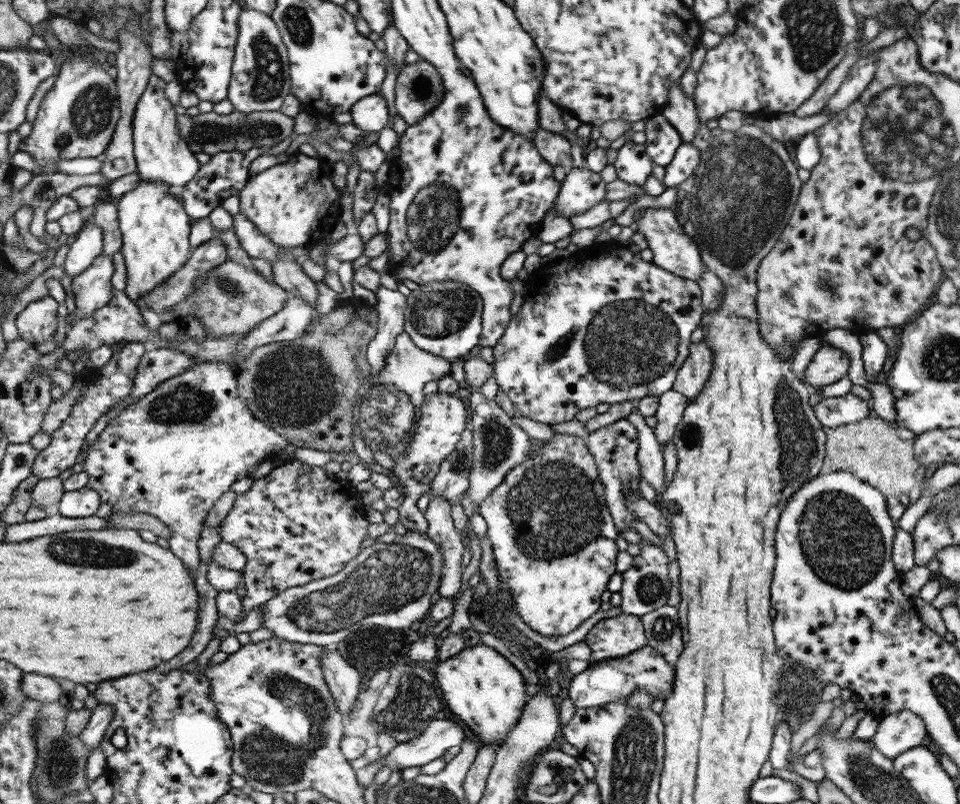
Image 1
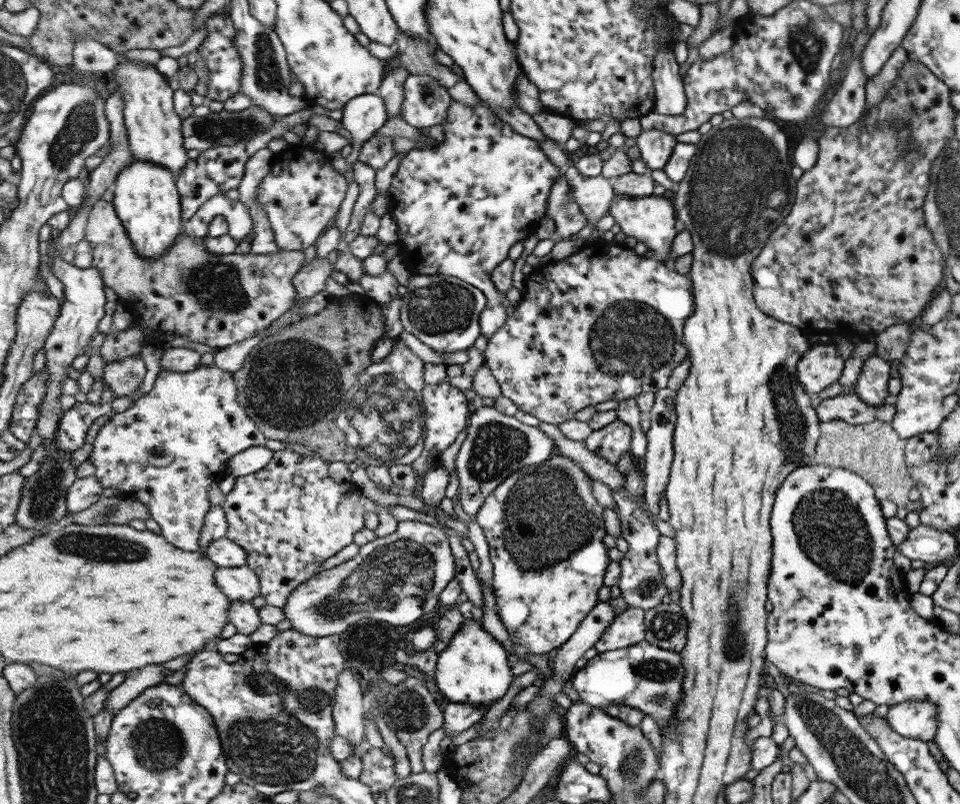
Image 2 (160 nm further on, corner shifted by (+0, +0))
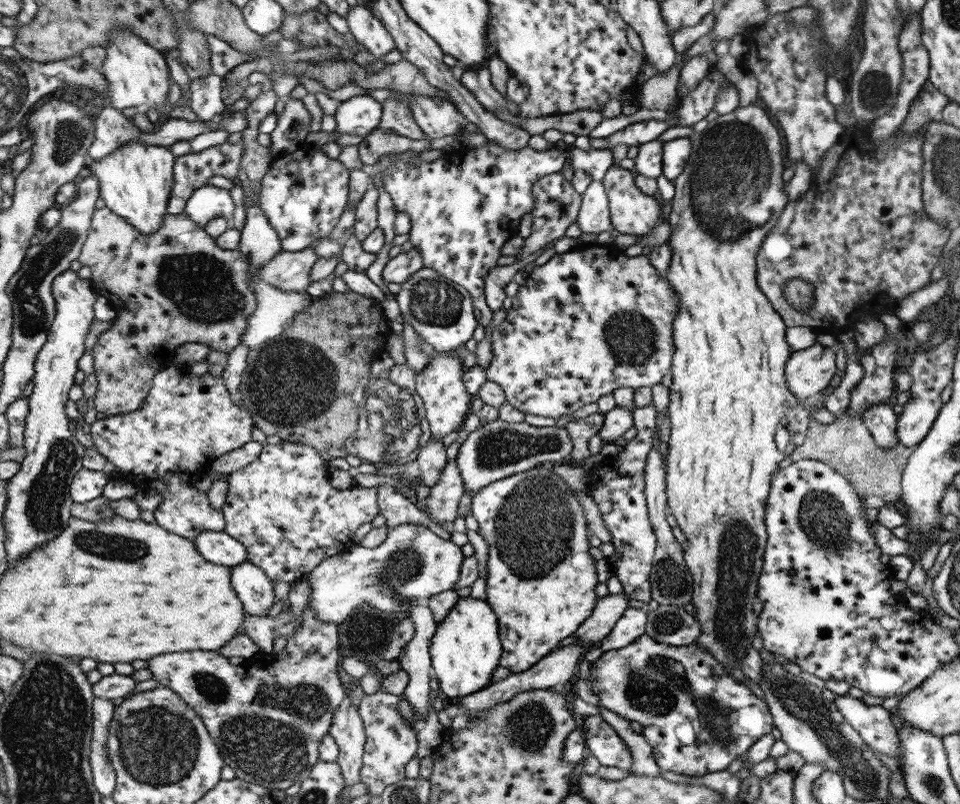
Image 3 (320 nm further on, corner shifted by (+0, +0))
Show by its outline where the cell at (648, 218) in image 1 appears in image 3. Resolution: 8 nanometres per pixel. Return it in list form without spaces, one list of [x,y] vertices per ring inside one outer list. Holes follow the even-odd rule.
[[[615,164],[609,168],[602,183],[609,195],[612,223],[619,233],[632,234],[639,238],[664,220],[666,208],[659,208],[661,207],[660,201],[655,201],[652,195],[647,195],[638,189],[633,171],[618,167]]]

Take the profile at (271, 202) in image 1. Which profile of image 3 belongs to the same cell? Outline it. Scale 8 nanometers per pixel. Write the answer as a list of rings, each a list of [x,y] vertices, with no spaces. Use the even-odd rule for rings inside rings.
[[[321,150],[285,154],[271,165],[262,180],[260,205],[273,228],[280,234],[283,251],[299,252],[308,249],[315,240],[327,238],[339,224],[349,202],[349,168],[341,162],[341,158],[331,158]]]

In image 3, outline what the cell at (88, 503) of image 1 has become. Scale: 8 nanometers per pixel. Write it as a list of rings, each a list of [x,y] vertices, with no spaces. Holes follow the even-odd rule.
[[[83,467],[71,486],[73,502],[87,503],[104,496],[105,488],[111,480],[106,472]]]

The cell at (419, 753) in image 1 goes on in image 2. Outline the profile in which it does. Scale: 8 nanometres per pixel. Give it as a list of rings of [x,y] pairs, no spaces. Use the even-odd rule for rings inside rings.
[[[446,702],[443,708],[443,727],[447,734],[459,734],[485,716],[488,708],[485,705],[461,704]]]

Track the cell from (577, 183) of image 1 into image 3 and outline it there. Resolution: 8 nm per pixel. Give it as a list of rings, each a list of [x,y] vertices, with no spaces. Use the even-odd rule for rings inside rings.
[[[593,181],[582,194],[582,205],[576,220],[582,232],[601,234],[614,229],[610,215],[610,200],[605,185]]]

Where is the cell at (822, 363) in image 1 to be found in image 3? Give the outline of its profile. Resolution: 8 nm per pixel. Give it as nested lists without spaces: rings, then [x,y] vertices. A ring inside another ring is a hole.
[[[819,343],[793,351],[784,364],[788,391],[799,401],[821,392],[835,374],[835,348]]]

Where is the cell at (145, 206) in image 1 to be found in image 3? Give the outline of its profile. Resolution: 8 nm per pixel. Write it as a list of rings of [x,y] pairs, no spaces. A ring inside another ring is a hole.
[[[131,142],[104,159],[93,160],[86,173],[98,176],[100,198],[107,207],[133,223],[143,234],[153,234],[161,228],[166,219],[164,216],[169,214],[169,199],[176,181],[176,157],[167,147]]]

